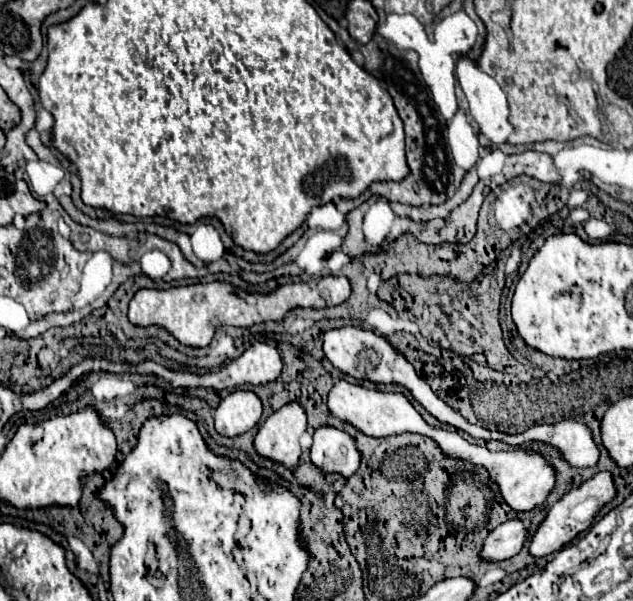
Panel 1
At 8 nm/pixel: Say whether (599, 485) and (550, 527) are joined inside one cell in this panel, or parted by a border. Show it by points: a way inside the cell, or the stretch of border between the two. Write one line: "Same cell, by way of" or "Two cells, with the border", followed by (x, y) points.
Same cell, by way of (556, 515)

